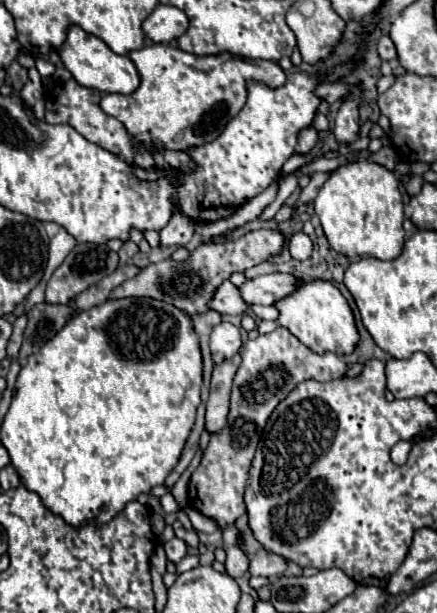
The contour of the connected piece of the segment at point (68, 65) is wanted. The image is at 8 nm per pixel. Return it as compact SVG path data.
M71 25L67 29L67 39L59 49L59 57L65 69L83 87L93 87L103 93L123 93L123 95L129 95L139 87L139 73L133 61L127 55L113 53L105 41L101 41L91 33L85 33L79 25Z

